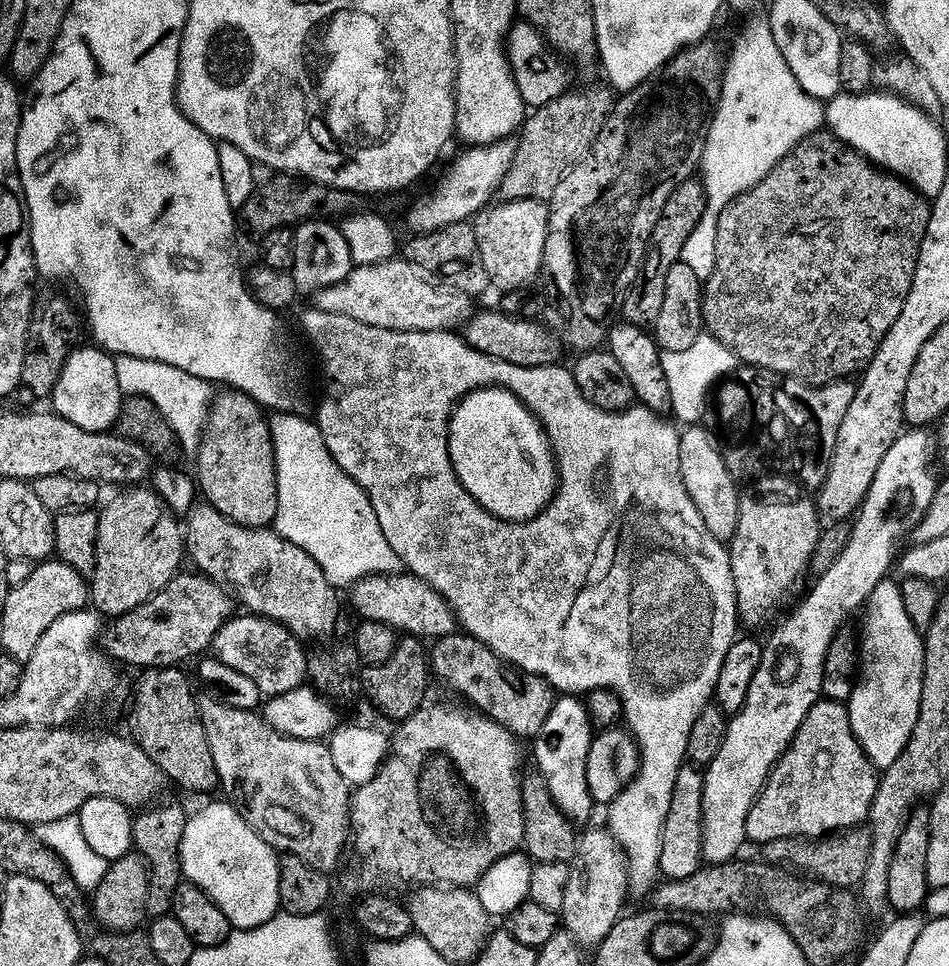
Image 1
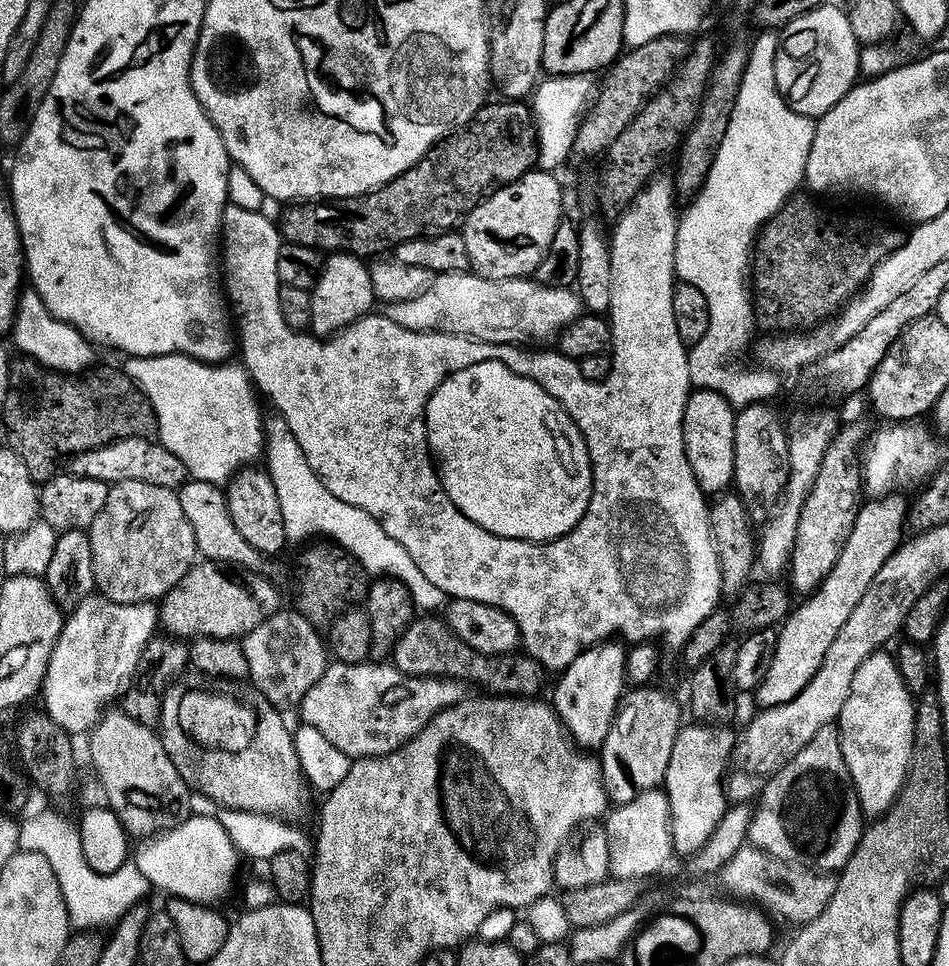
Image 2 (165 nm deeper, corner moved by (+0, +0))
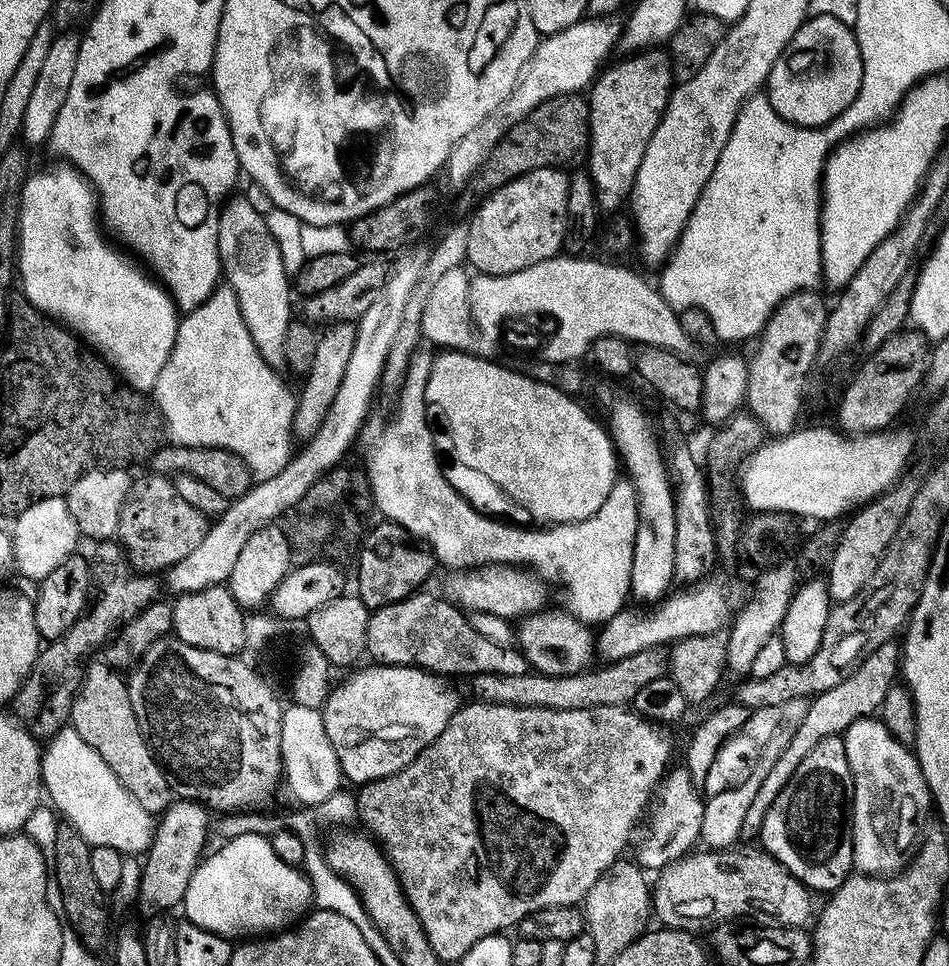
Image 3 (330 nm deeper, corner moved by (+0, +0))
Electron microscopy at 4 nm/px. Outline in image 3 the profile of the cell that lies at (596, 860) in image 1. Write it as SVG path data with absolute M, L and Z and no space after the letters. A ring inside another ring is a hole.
M673 767L665 775L658 788L658 799L651 809L648 820L648 833L644 836L644 841L637 850L635 859L641 868L645 870L659 870L665 868L667 864L674 860L679 860L681 856L687 856L697 847L702 830L702 814L704 813L705 797L700 797L697 785L694 783L687 767ZM673 771L673 772L672 772ZM696 787L696 788L695 788ZM660 796L660 801L659 800ZM696 844L696 845L695 845Z

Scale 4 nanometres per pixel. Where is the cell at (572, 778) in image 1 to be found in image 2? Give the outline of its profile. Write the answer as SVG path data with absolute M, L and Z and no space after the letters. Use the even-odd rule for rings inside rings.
M620 642L593 644L585 652L578 654L578 658L574 658L574 662L570 662L570 666L566 666L559 673L560 681L550 697L550 703L556 709L556 717L564 723L569 737L584 750L601 747L607 731L610 730L612 719L615 718L621 696L626 692L626 648L623 643L612 643Z

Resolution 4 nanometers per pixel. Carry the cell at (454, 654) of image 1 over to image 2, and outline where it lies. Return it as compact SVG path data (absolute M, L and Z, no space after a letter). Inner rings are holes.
M420 614L413 618L406 630L402 634L402 638L398 638L398 642L392 648L390 657L391 663L402 674L407 676L434 676L446 680L459 680L465 685L477 684L480 688L485 688L485 693L501 694L513 698L532 698L537 695L536 692L544 684L545 669L540 667L540 663L527 654L509 654L506 656L487 656L478 650L474 650L474 646L466 646L466 642L462 642L462 638L458 638L458 634L454 634L454 630L450 630L447 619L441 618L436 614Z

